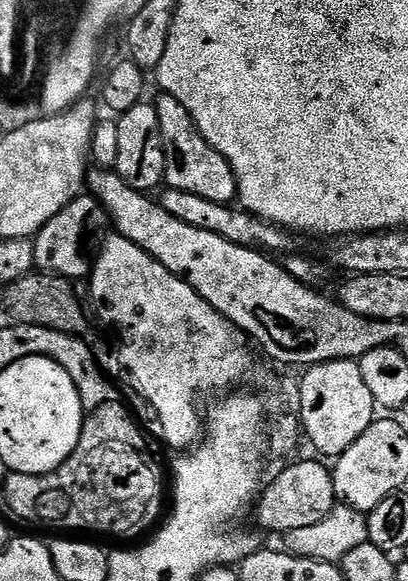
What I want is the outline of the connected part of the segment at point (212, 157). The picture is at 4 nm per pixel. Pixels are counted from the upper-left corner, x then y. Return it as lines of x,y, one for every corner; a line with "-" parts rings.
162,92
153,103
156,116
160,116
160,130
164,132
166,145
166,181
171,190
193,192
195,196
204,196
204,200
233,203
238,197
238,177
220,152
216,152
206,143
206,137
198,131
188,108
176,100
176,96

